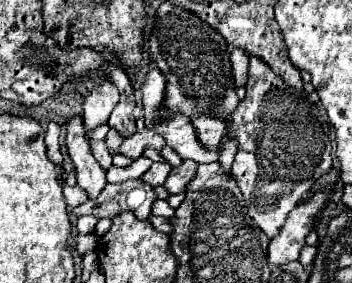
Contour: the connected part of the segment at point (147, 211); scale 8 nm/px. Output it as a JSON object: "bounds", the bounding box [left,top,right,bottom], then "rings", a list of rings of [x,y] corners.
{"bounds":[71,178,157,220],"rings":[[[137,178],[119,184],[107,184],[95,200],[87,200],[71,212],[75,216],[91,214],[97,218],[115,218],[119,212],[131,211],[137,218],[147,220],[151,216],[151,206],[155,200],[157,196],[153,186]]]}

